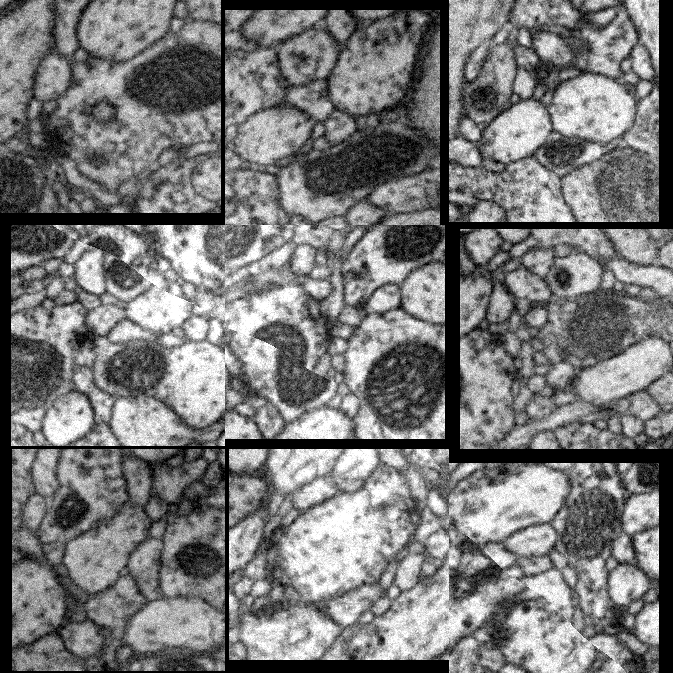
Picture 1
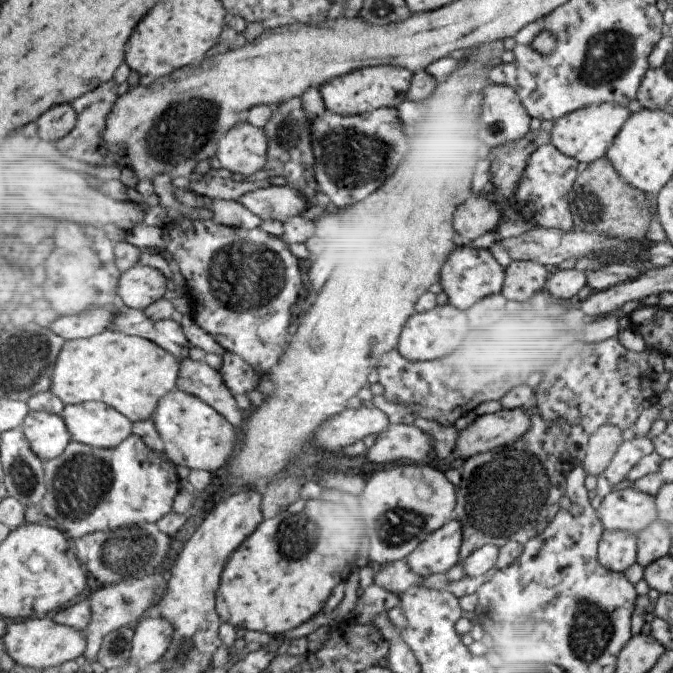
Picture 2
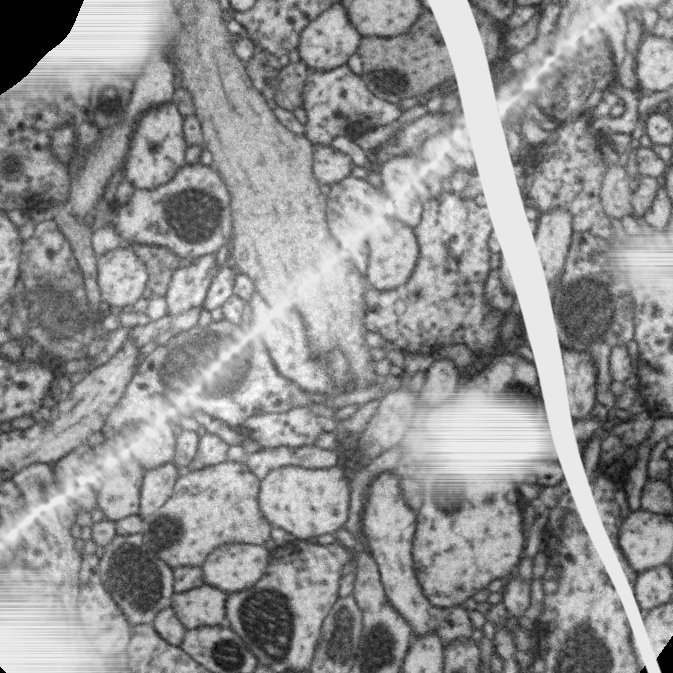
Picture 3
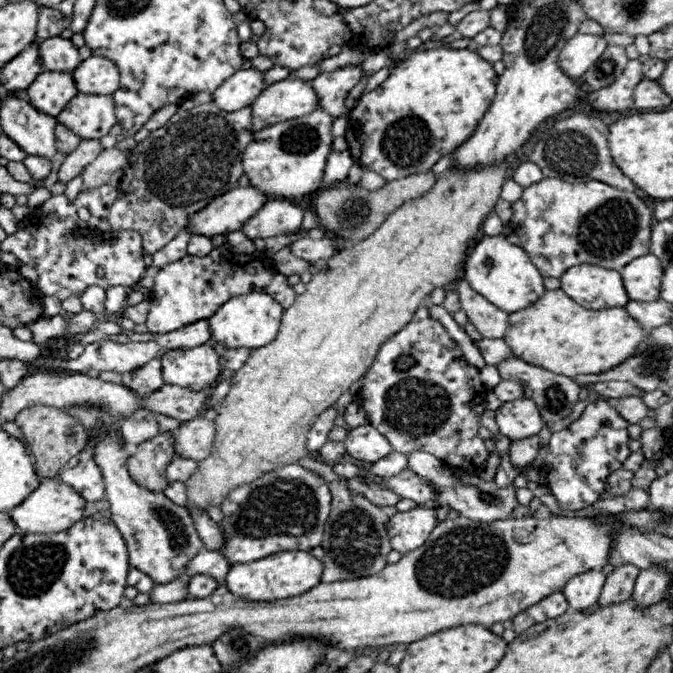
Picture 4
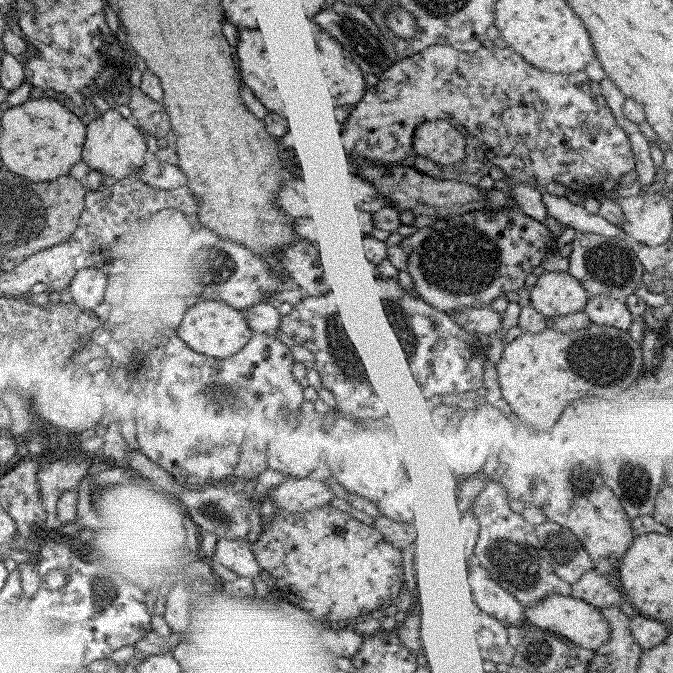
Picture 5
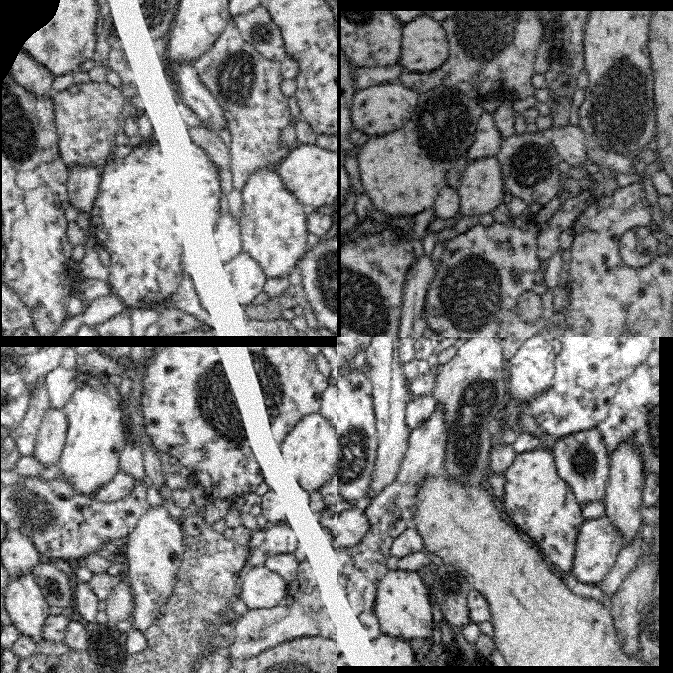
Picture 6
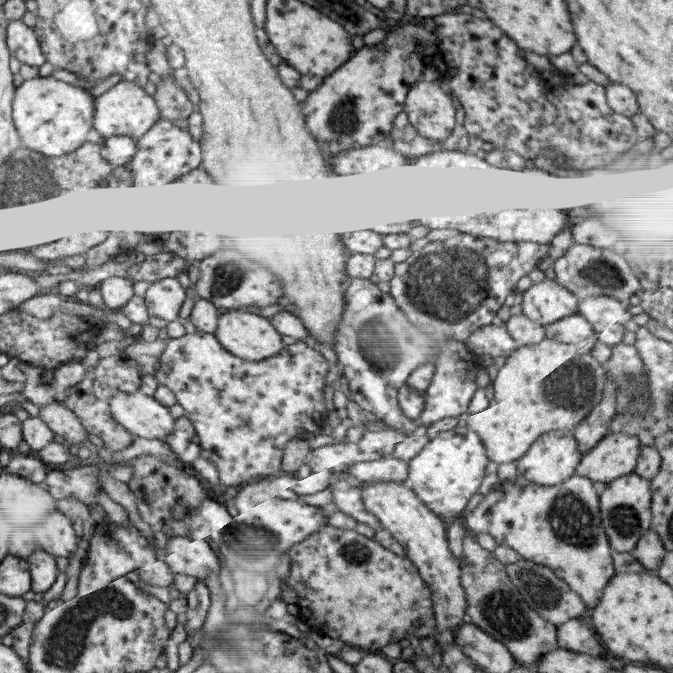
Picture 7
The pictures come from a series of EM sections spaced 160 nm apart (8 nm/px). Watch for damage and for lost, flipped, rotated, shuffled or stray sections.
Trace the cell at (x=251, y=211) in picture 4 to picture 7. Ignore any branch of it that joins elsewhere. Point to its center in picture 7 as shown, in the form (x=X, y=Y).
(x=146, y=418)

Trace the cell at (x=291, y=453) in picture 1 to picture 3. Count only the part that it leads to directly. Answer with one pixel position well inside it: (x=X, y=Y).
(x=391, y=523)

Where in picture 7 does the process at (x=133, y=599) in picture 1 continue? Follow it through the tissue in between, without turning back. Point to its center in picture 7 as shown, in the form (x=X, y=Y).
(x=574, y=636)

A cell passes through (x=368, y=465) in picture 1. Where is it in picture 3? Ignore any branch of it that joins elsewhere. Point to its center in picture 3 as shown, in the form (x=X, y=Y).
(x=443, y=380)

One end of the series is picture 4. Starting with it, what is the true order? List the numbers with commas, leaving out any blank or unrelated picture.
4, 2, 3, 7, 5, 6, 1

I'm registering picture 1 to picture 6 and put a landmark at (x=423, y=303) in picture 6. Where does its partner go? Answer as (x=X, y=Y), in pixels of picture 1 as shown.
(x=255, y=277)

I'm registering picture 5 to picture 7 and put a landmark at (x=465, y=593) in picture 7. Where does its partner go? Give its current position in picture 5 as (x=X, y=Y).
(x=487, y=555)

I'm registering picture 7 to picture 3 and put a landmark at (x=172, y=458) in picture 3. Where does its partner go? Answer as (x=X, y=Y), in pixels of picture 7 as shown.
(x=547, y=320)

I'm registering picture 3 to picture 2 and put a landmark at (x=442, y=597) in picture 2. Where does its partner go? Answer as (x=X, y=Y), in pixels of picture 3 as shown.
(x=615, y=430)

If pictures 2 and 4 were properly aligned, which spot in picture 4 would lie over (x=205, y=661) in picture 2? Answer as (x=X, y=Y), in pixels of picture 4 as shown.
(x=514, y=35)

